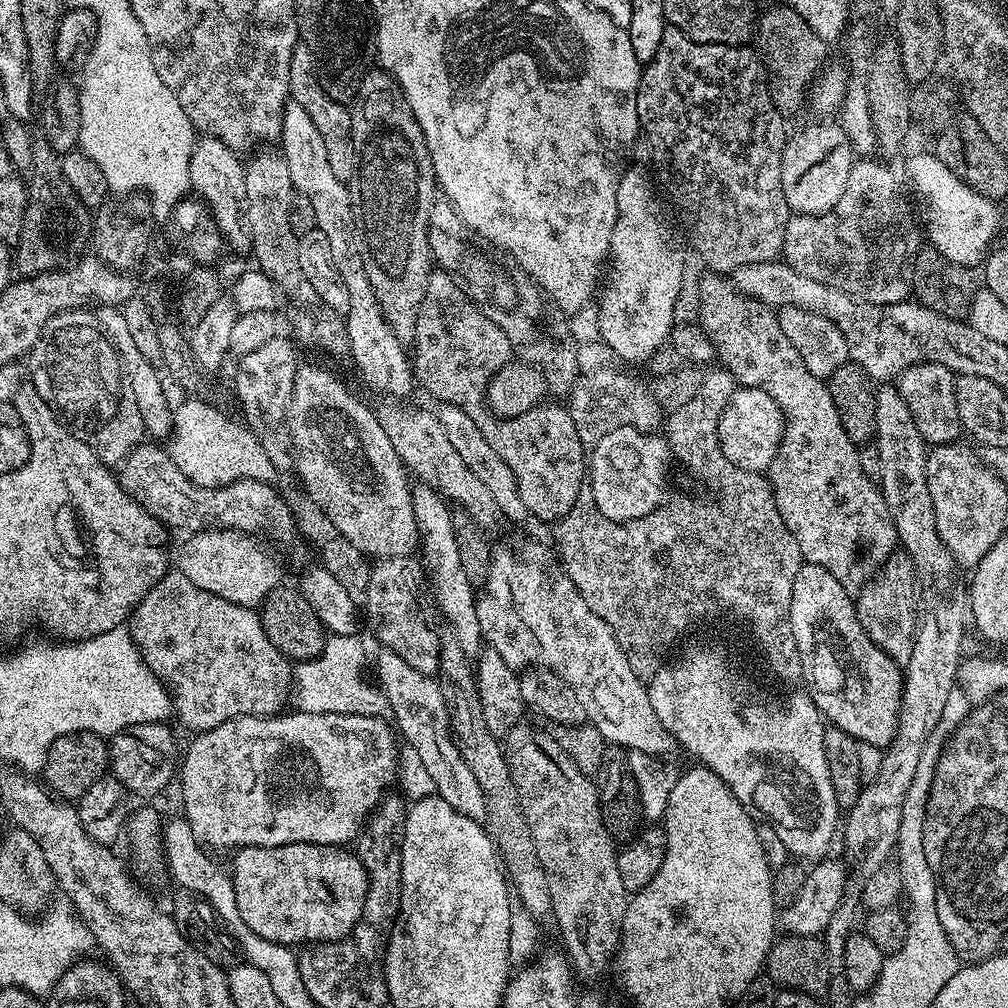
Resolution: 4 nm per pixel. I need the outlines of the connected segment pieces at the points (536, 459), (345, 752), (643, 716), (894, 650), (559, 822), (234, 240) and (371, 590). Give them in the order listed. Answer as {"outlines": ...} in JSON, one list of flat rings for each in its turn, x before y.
{"outlines":[[[433,275,428,285,428,294,425,296,418,322,414,330,410,348,410,363,414,369,417,381,424,383,424,388,440,400,441,405,453,404,461,408,464,413,482,430,486,442,502,459,514,474,516,479,516,493,522,498,529,514,537,516,545,522,561,520,572,508,577,507,580,496,580,487,586,484,586,444,575,430,575,418,567,407,544,408,537,406,513,420,497,418,487,407,488,384,498,368,513,359,512,343,502,334,498,325,480,311,471,300,455,296,450,289,444,288,445,277]],[[292,710,289,716,239,716,230,718,210,730,193,735,192,745,188,753,183,753,182,763,178,768,178,784,180,780,180,804,182,812,192,812,192,788,196,788,196,796,200,796,200,788,208,784,208,788,220,788,224,796,220,796,220,828,225,830,225,842,228,846,247,846,249,848,273,848,287,844,335,844,347,845,359,837,368,817,380,806,388,788,396,780,396,748,392,745,393,729,383,723,383,719,374,716,355,716,354,714,310,714]],[[492,548,492,561,488,567,488,579,484,581,479,589,476,597,476,613,478,614,478,626,484,635,483,643,487,645,491,651,497,652,506,662,506,666,513,670,521,670,527,664,541,664,544,668,549,668,549,673,555,674,566,687,573,693,577,702,580,704,587,723,598,730,598,734,602,734,602,738,609,745,615,746,620,750,631,750,633,752,645,752,651,756,661,758,671,757,672,751,677,751,678,745,676,739,666,730,666,726,662,726,662,722,658,718,658,714,654,714,654,706,650,706,650,698,648,697,648,684,638,678,638,674,634,674,634,670,630,670,630,662,626,658,626,654,622,650,622,646,614,638,614,634,610,630,610,626,606,626,606,622,602,622,602,618,598,618,598,614,594,614,594,610,590,610,590,606,582,598,582,594,574,586,574,582,563,571,556,570,551,572,546,565,540,560,532,560,532,556,528,552,515,552,512,548]],[[900,554,889,560,863,588,859,589,855,601,856,613,868,637,893,660,907,662,912,656,918,613,922,608,916,569,907,555]],[[521,722,508,731,506,739,503,741,504,757,508,760,508,769,512,775,512,785,516,791,516,797,520,803,520,812,526,818,526,826,530,830,530,838,534,842,534,850,538,854,538,862,548,879,548,889,552,899,551,915,556,915,556,928,560,931,560,940,564,943,563,951,566,953,577,977,580,976,600,976,604,971,609,971,610,965,616,959,616,951,620,948,620,931,624,925,624,915,628,909,630,894,622,886,622,877,618,875,618,862,616,854,617,845,614,843,611,834,606,830,603,820,600,819,600,807,598,806,597,785,593,777,582,774,578,766,562,750,559,739,555,735,547,736,544,732,539,732,536,728,531,728,528,722]],[[201,135,190,154,190,182,191,191,197,192,195,195,206,205,215,231,219,235,221,232,238,251,247,253,252,247,252,236,248,232,247,224,244,223,246,178,241,157,213,136]],[[415,555,395,556,389,560,377,559,370,567,370,580,366,586,366,598,362,612,368,615,368,624,376,631,387,651,406,658,414,670,435,677,440,670,441,639,428,636,432,624,424,613,424,604,420,601,420,587,426,584,426,568]]]}

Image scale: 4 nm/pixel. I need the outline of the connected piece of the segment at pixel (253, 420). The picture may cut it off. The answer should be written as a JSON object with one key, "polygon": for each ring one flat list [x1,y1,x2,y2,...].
{"polygon":[[277,334,264,346,239,357,236,368,236,400,244,411,242,417,250,431,257,436,266,457,276,467,277,473,291,473,294,468,292,435,288,429,288,414,292,406,292,391,296,389,296,354,291,339,283,340]]}

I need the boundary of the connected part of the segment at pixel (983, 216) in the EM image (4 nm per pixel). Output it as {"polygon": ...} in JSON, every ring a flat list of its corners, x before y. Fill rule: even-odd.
{"polygon":[[931,154,909,158,908,180,910,188,912,183,911,191,914,193,915,203,922,213,922,232,927,243,929,240,932,243,931,247,950,262,969,266,979,265,982,254,993,247,992,239,1000,228,997,201,988,200,984,196,979,196,972,188,967,188,962,180,953,176,942,161]]}

